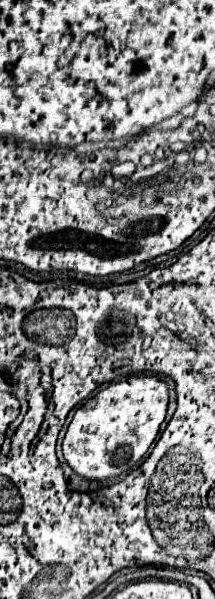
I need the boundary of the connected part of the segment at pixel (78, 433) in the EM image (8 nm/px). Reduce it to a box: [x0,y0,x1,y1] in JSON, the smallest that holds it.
[63,376,169,480]

